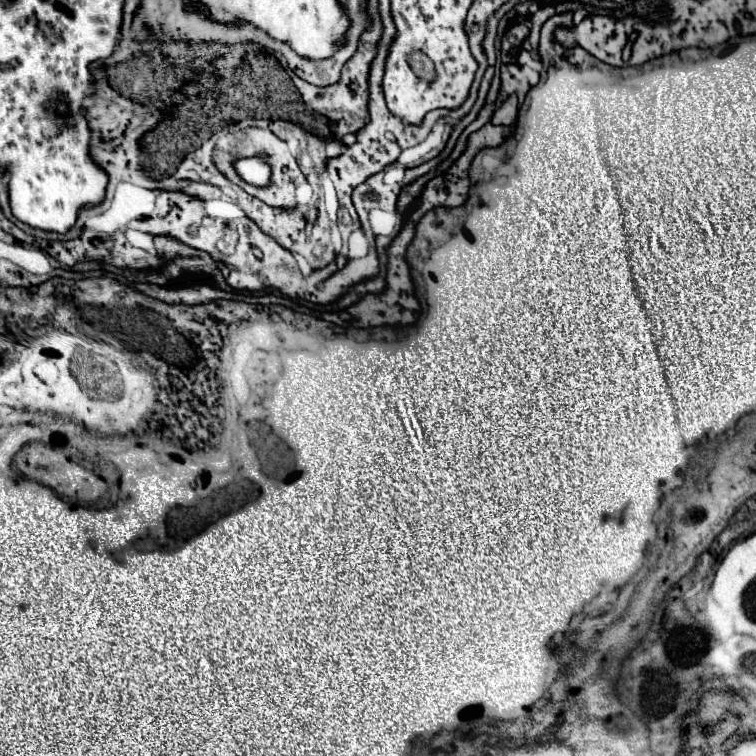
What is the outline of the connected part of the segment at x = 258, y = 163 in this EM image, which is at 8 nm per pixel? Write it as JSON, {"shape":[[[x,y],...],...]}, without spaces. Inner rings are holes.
{"shape":[[[261,156],[239,158],[239,160],[233,162],[233,168],[251,186],[267,188],[271,184],[271,166]]]}

